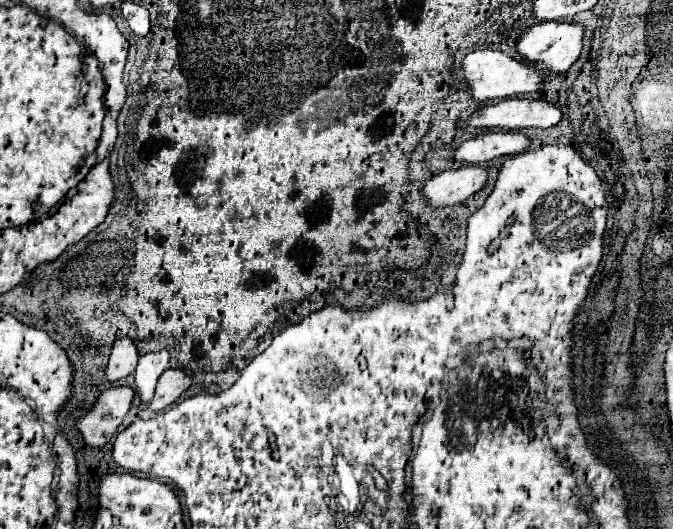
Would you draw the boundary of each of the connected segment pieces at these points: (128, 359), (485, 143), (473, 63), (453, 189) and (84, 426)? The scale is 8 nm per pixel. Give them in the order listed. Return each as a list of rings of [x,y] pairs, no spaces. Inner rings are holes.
[[[118,338],[112,346],[112,354],[110,354],[110,362],[106,368],[106,378],[110,382],[118,382],[126,376],[132,376],[138,364],[138,348],[130,338]]]
[[[488,132],[464,142],[456,150],[456,162],[482,164],[498,156],[514,156],[530,146],[530,138],[522,132]]]
[[[476,50],[464,58],[464,78],[470,84],[470,92],[476,100],[494,100],[494,98],[510,98],[516,94],[538,92],[544,84],[544,76],[538,68],[526,66],[516,58],[496,52],[496,50]]]
[[[462,166],[456,170],[446,170],[426,184],[424,196],[434,208],[452,206],[480,192],[486,180],[488,172],[480,166]]]
[[[116,386],[106,390],[94,404],[92,410],[80,416],[78,428],[88,446],[102,448],[114,436],[118,426],[122,424],[126,412],[130,410],[134,400],[134,390],[128,386]]]

